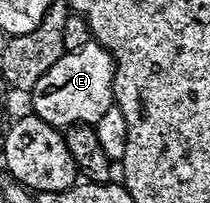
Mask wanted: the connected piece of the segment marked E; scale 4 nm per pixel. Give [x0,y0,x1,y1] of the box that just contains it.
[30,39,116,129]

